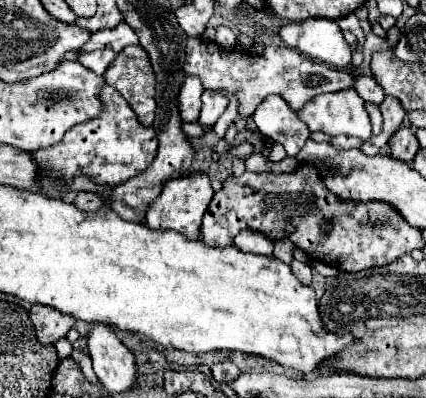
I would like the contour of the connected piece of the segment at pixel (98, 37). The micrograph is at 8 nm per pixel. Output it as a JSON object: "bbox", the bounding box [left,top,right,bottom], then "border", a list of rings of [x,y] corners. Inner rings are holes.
{"bbox":[62,22,139,61],"border":[[[121,22],[115,28],[107,28],[107,30],[97,30],[91,34],[89,42],[75,52],[67,52],[62,61],[75,60],[79,52],[93,52],[93,50],[113,50],[113,52],[121,52],[125,46],[131,44],[139,44],[139,38],[135,34],[135,30],[131,30],[131,26],[127,26],[127,22]]]}

